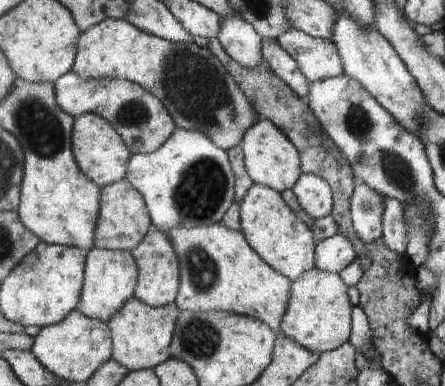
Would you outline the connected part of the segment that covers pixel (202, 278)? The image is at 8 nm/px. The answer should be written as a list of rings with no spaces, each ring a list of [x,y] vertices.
[[[214,223],[193,229],[175,228],[169,230],[168,238],[181,266],[179,293],[175,302],[182,311],[198,312],[198,310],[228,311],[262,319],[270,328],[280,334],[283,316],[287,313],[293,282],[253,249],[241,231],[230,230],[222,223]]]

